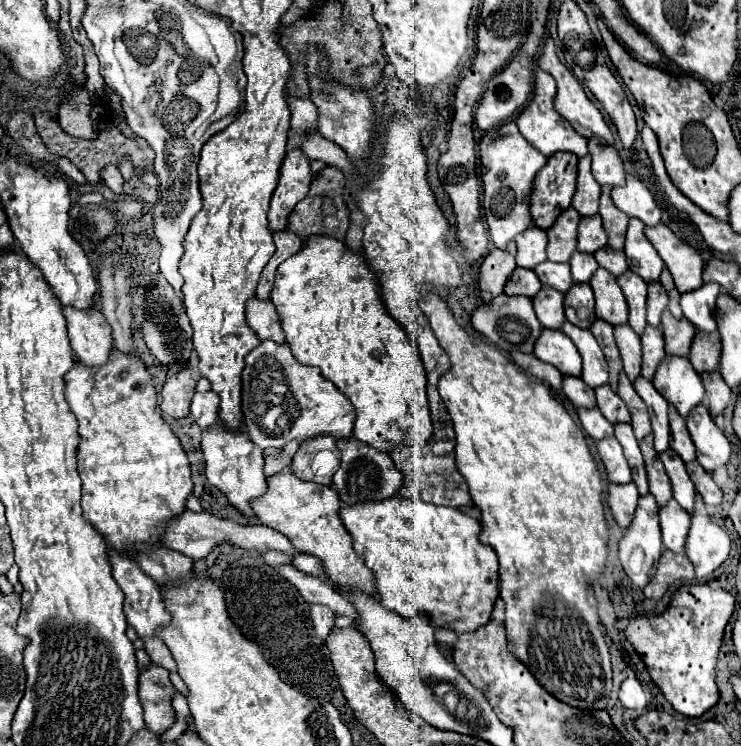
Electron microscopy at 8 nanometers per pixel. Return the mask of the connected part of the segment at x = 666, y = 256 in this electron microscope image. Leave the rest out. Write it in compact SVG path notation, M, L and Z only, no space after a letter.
M666 225L646 227L646 237L666 263L680 293L690 293L702 285L704 261L700 253L680 241Z

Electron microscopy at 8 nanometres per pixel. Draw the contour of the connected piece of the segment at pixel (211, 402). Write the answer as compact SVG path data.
M204 391L204 393L194 393L192 405L190 405L190 415L194 421L206 429L218 419L218 395L214 391Z

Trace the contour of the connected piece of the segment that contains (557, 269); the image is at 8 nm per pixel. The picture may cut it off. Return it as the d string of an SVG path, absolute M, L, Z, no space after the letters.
M544 261L544 263L540 263L540 267L534 269L534 273L538 273L538 279L540 279L546 287L552 287L552 289L556 289L556 291L560 291L560 293L570 291L570 287L574 285L568 263Z

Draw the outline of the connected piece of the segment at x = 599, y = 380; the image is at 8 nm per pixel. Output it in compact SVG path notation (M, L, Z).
M564 323L562 331L572 339L578 353L582 355L582 381L592 389L608 383L608 363L606 357L596 343L594 335L588 329L580 329L572 323Z

